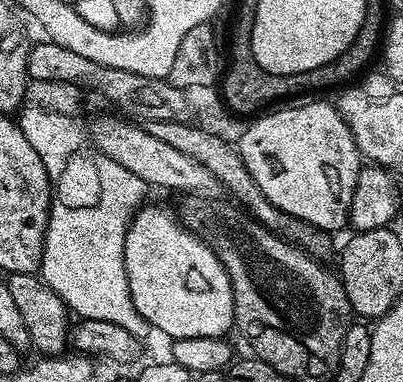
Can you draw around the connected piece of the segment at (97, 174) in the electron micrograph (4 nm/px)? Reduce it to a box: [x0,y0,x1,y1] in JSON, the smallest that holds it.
[19,107,151,339]

